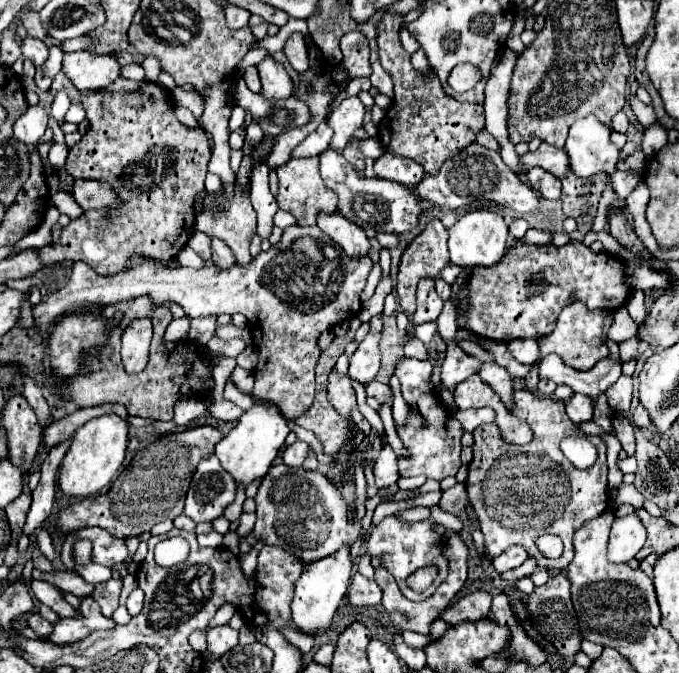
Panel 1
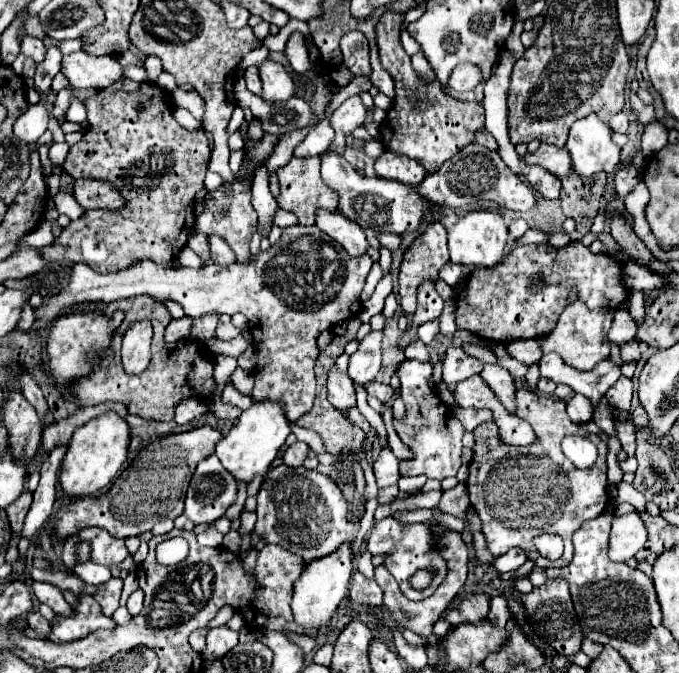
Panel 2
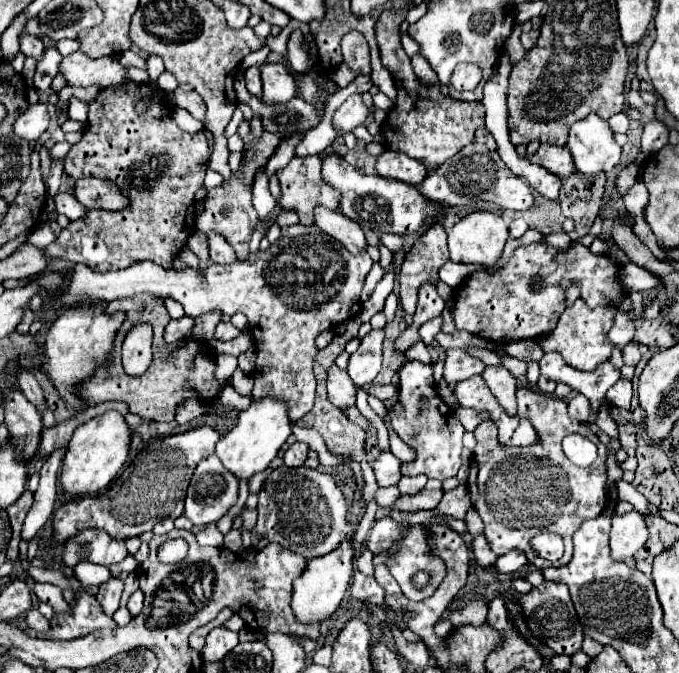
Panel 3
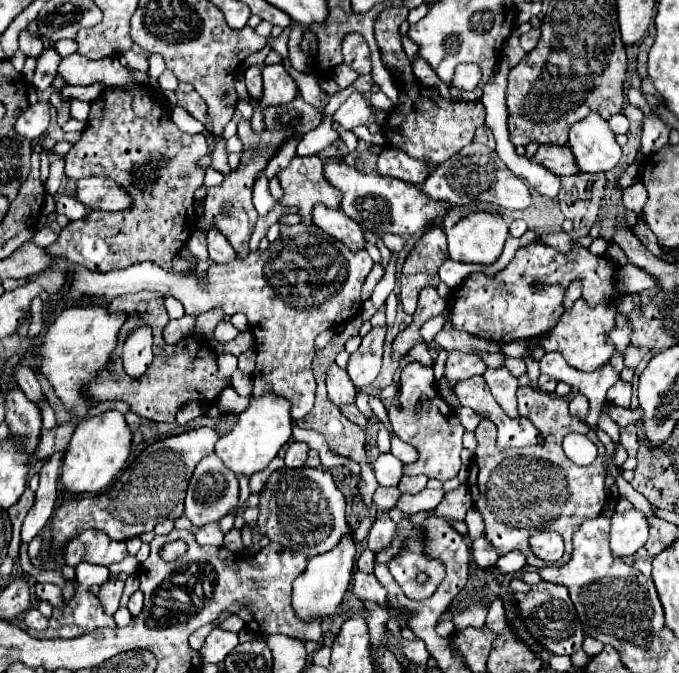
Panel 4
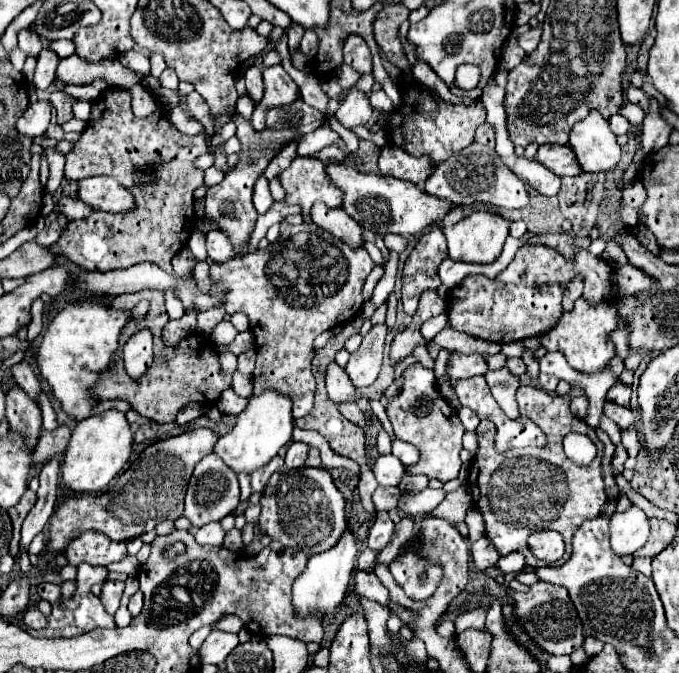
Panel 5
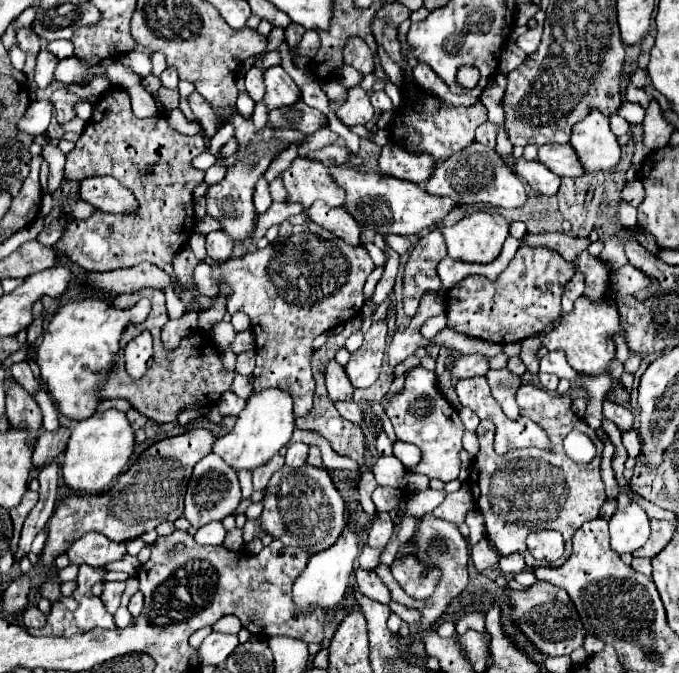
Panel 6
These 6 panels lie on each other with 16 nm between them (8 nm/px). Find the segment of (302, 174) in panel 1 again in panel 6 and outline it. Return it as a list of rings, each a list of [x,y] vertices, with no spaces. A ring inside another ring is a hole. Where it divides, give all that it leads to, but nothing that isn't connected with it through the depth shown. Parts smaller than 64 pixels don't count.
[[[304,158],[294,160],[282,174],[282,182],[288,190],[288,202],[300,202],[304,210],[308,210],[316,200],[324,200],[328,206],[344,206],[344,188],[328,176],[328,168],[320,162]]]

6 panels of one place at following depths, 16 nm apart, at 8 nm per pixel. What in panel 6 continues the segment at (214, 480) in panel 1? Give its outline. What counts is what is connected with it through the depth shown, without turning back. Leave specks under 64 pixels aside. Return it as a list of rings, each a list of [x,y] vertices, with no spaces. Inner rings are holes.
[[[208,454],[204,456],[196,466],[194,472],[190,476],[188,482],[188,490],[186,490],[186,504],[184,504],[184,518],[194,526],[200,528],[212,520],[224,520],[226,516],[234,514],[238,504],[242,500],[240,494],[240,484],[238,484],[238,476],[236,470],[228,468],[228,464],[224,464],[224,460],[220,460],[220,456],[216,454]]]

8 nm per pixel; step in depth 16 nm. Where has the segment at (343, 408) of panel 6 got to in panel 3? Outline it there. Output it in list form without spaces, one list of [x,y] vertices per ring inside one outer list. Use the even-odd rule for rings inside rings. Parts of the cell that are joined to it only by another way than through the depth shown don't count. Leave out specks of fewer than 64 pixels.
[[[350,406],[350,408],[346,408],[344,410],[344,416],[350,420],[350,422],[354,422],[354,424],[358,424],[362,430],[368,430],[368,420],[360,414],[360,410],[356,408],[356,406]]]

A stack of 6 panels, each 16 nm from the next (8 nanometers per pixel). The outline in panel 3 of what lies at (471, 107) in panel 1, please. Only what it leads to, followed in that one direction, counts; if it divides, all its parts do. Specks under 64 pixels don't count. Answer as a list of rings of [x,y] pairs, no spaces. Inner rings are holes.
[[[384,10],[376,22],[376,40],[382,64],[390,70],[398,88],[398,102],[388,112],[380,130],[386,140],[384,146],[424,160],[426,168],[434,170],[474,140],[474,132],[484,126],[484,106],[480,102],[458,102],[446,98],[440,94],[438,86],[426,86],[416,78],[410,58],[400,42],[400,24],[406,20],[406,14],[408,10]]]

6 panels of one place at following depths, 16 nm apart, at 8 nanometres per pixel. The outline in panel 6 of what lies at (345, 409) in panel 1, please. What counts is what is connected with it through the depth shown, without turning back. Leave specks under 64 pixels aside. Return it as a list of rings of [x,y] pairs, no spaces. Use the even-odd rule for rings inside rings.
[[[336,360],[328,362],[324,376],[326,376],[328,394],[330,394],[330,398],[332,398],[334,402],[338,402],[338,400],[352,400],[354,388],[352,388],[352,384],[348,382],[348,376],[346,376],[344,368],[342,368]]]

